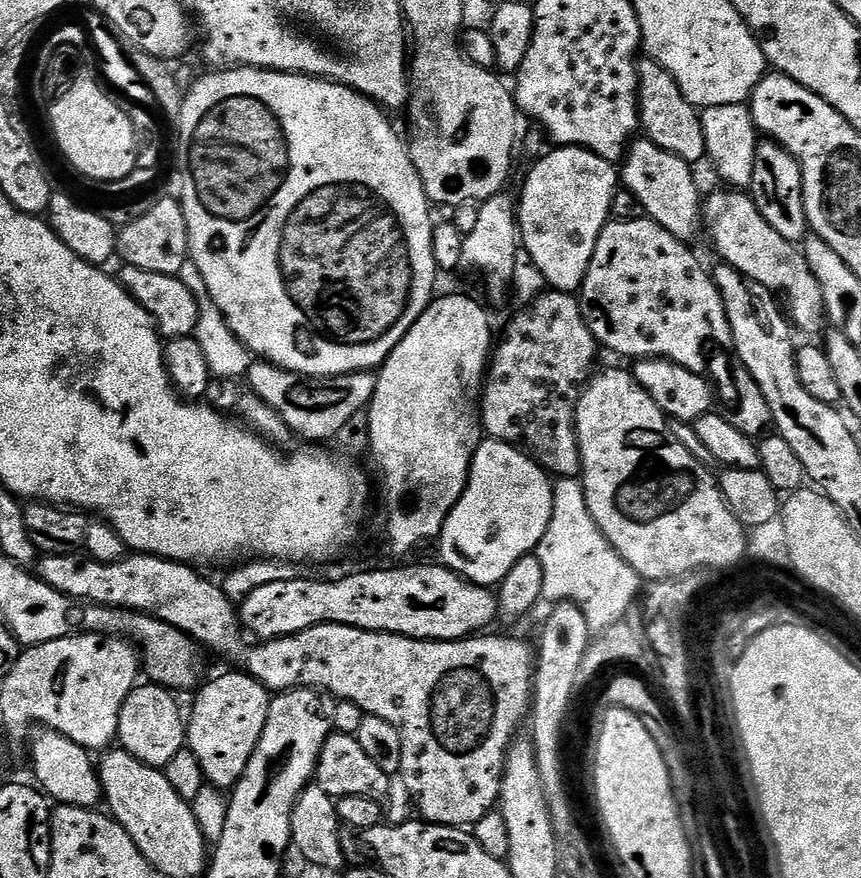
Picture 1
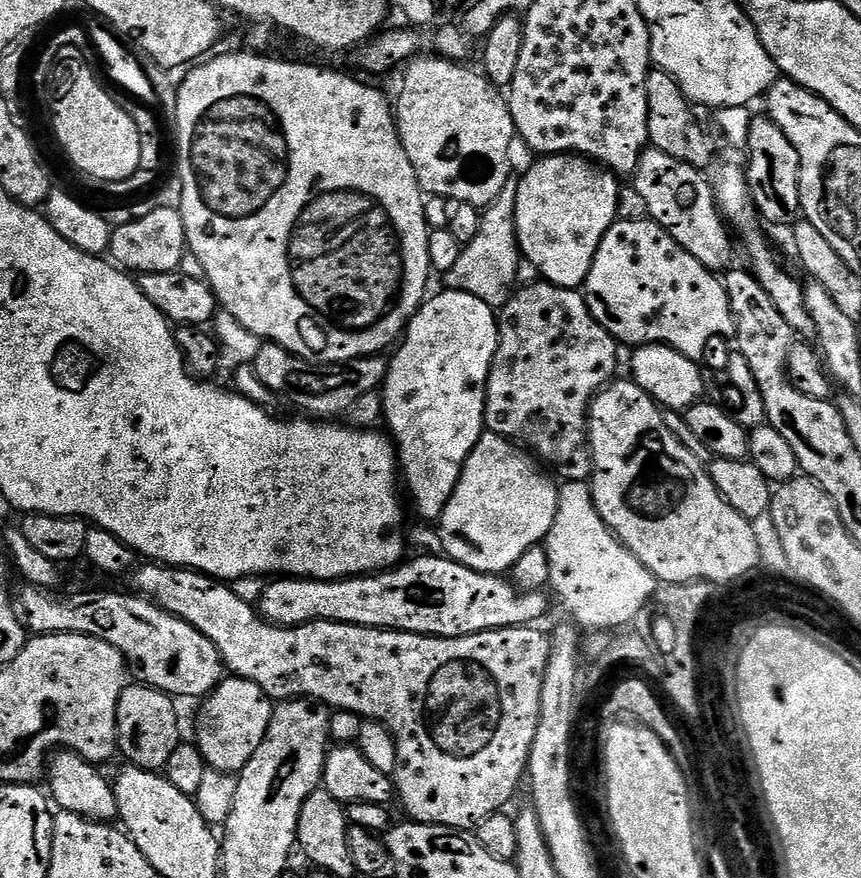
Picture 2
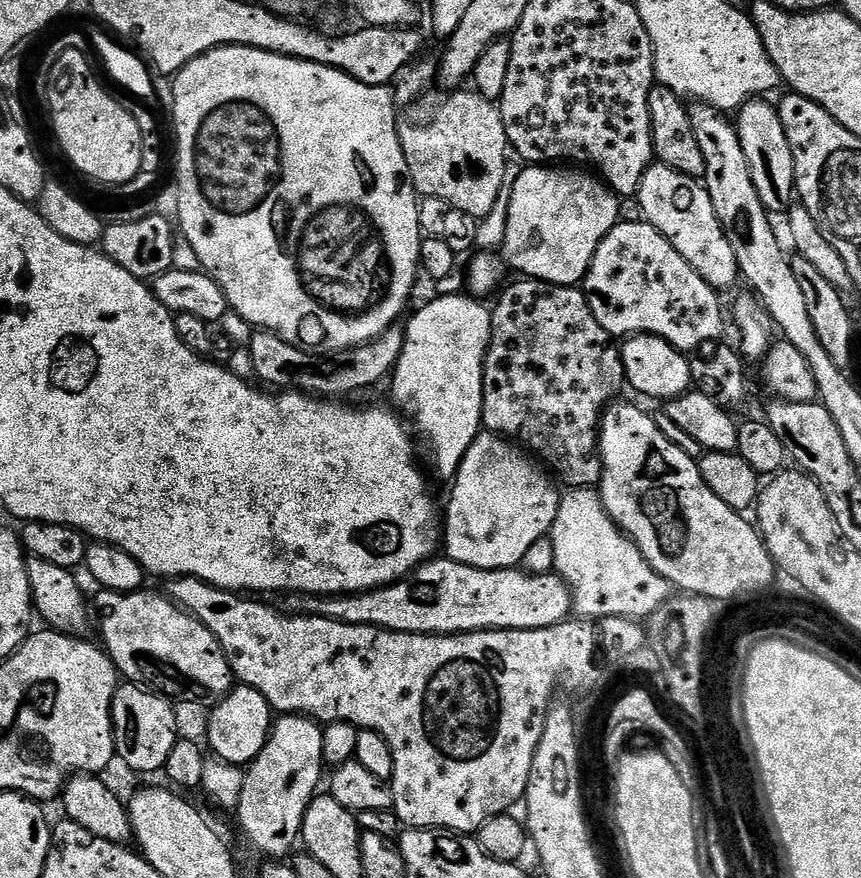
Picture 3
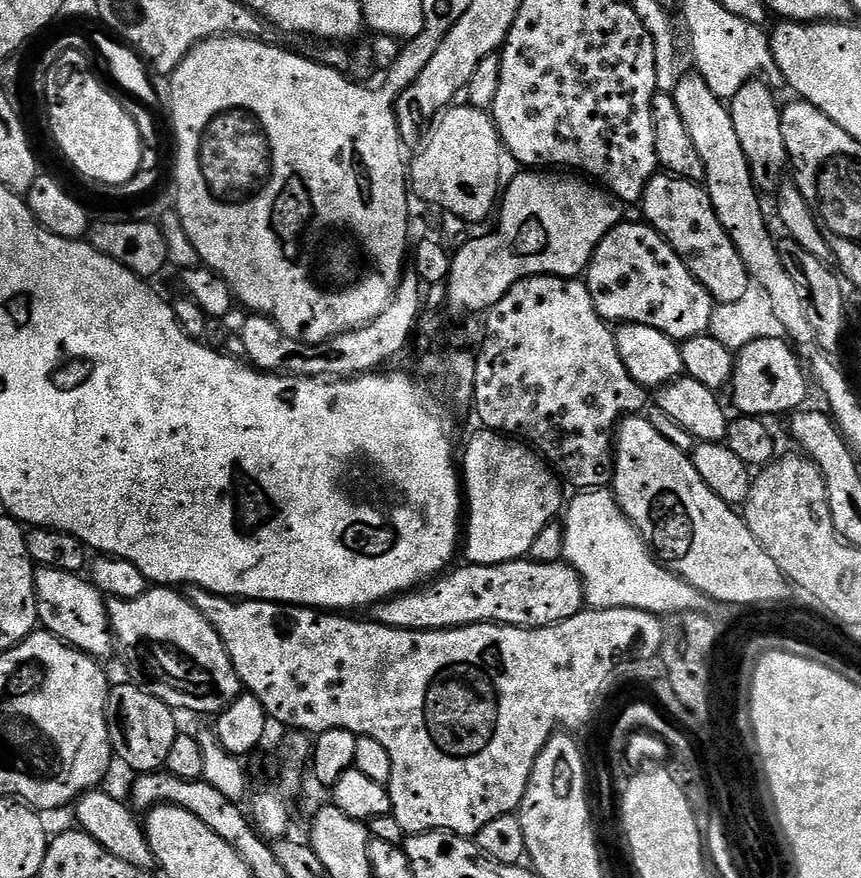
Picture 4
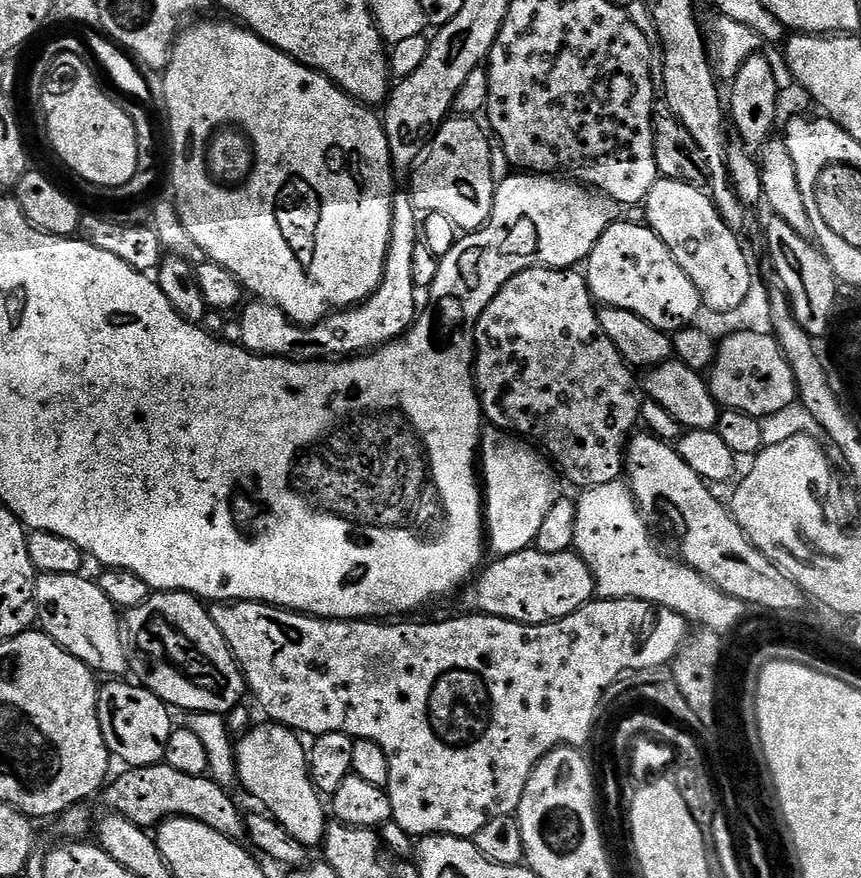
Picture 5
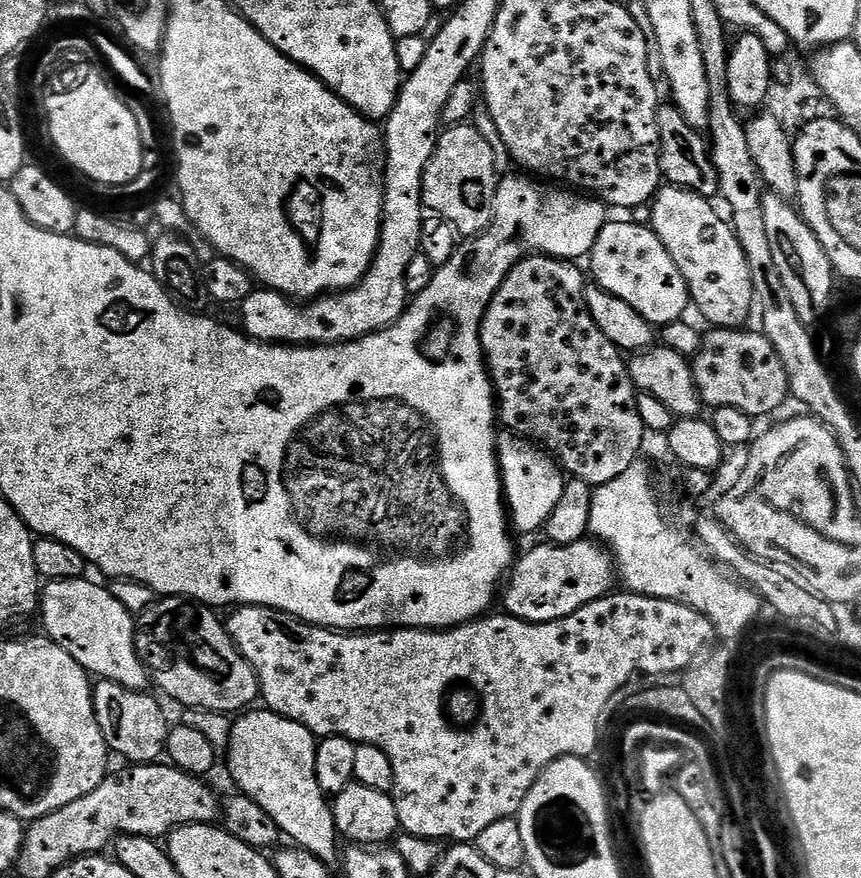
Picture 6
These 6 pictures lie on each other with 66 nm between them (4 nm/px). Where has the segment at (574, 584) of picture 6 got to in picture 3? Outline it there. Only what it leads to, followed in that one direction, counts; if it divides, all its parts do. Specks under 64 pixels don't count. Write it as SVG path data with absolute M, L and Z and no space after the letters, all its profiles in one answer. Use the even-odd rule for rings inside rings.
M447 558L429 559L403 580L371 592L343 596L288 594L283 607L292 614L324 616L343 624L370 624L385 632L454 636L485 630L538 630L561 624L573 611L572 592L562 577L515 568L475 568Z

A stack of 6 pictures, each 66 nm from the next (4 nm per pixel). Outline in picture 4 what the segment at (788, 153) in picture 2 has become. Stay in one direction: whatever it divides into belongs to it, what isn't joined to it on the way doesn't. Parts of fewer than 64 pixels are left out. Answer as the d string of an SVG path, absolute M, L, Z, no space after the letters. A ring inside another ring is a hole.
M757 78L746 83L738 90L729 103L731 120L738 140L742 145L752 170L752 180L763 193L775 193L782 183L782 172L788 166L788 151L781 130L781 105L776 99L775 91L763 80Z

